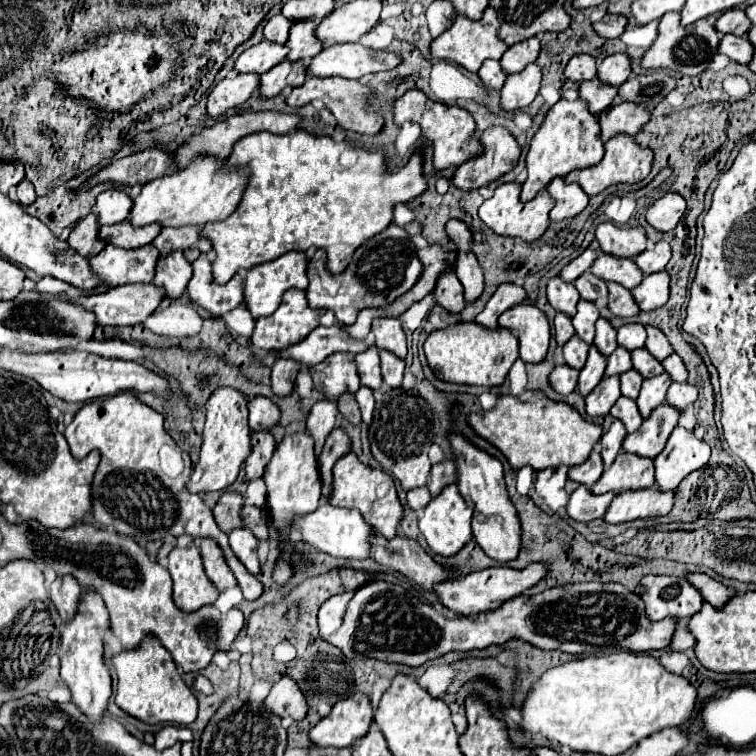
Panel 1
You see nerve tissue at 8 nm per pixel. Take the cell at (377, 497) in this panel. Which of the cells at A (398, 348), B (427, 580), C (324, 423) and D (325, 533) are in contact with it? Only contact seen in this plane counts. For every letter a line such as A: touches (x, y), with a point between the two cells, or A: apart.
A: apart
B: touches (384, 537)
C: apart
D: touches (353, 509)

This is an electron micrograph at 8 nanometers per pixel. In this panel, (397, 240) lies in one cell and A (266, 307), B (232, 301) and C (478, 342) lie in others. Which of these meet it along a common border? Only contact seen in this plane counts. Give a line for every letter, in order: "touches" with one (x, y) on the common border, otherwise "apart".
A: touches (306, 272)
B: apart
C: apart

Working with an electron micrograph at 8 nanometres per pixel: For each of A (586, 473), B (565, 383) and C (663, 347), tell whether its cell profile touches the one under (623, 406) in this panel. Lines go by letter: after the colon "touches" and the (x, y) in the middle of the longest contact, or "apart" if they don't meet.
A: apart
B: apart
C: apart

